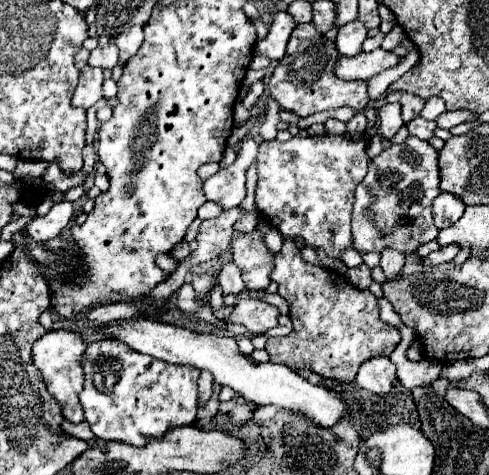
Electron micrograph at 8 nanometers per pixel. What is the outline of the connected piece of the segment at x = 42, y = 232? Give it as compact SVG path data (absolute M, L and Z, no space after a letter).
M62 200L62 202L54 204L46 216L36 216L26 226L26 234L38 242L52 240L70 224L72 218L74 218L74 204L68 200Z

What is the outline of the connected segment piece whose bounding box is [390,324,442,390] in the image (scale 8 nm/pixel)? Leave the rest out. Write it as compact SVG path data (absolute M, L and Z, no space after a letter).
M402 324L400 328L400 334L402 334L402 342L398 344L398 348L390 354L390 360L398 366L398 380L410 390L410 388L416 388L416 386L422 386L422 384L428 384L428 382L434 382L438 376L440 376L440 370L442 363L433 362L426 358L419 362L410 362L406 358L406 350L410 348L412 342L416 342L416 332Z

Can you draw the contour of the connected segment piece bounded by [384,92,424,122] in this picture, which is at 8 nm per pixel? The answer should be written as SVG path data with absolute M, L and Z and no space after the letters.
M386 92L386 102L398 102L402 106L402 120L410 122L416 116L420 116L422 108L424 108L424 100L420 96L414 94L406 94L406 92Z

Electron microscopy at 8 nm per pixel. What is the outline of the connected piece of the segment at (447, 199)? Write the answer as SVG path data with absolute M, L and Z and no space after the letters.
M442 192L434 204L432 204L432 214L434 214L434 226L436 228L448 228L452 226L464 212L464 202L448 192Z

